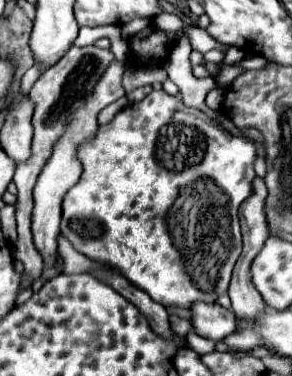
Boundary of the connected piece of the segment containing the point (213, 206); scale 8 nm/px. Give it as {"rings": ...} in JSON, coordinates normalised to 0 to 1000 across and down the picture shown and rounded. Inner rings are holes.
{"rings":[[[524,239],[497,266],[442,277],[435,287],[421,287],[373,330],[339,335],[332,356],[318,372],[284,378],[264,399],[264,420],[277,431],[277,473],[271,484],[223,516],[216,527],[216,585],[209,585],[209,622],[250,649],[257,665],[271,665],[277,676],[291,676],[298,686],[325,691],[325,697],[353,697],[373,702],[380,713],[408,718],[414,729],[428,729],[428,739],[442,739],[442,750],[455,750],[469,766],[497,771],[524,798],[538,798],[558,814],[599,814],[599,819],[654,819],[668,803],[736,803],[757,782],[777,777],[784,766],[784,745],[791,745],[791,723],[798,707],[825,676],[825,612],[818,612],[818,548],[839,527],[860,521],[860,484],[873,473],[873,420],[880,420],[880,394],[873,378],[853,367],[825,367],[825,362],[798,362],[791,351],[777,351],[757,330],[743,330],[729,314],[716,314],[702,298],[675,293],[675,287],[647,287],[620,271],[620,261],[606,255],[579,255],[558,239]],[[634,505],[640,532],[627,537],[627,548],[606,548],[606,527],[620,521],[620,511]],[[709,697],[709,707],[688,718],[675,713],[675,702]],[[695,734],[716,734],[723,750],[723,771],[688,771],[668,750],[702,750]]]}

